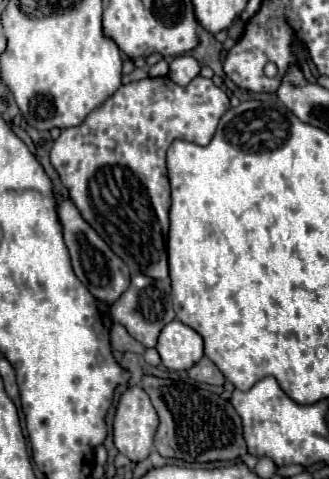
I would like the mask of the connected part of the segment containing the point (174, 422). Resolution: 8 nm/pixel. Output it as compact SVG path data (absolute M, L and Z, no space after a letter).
M152 375L142 379L142 389L148 393L160 417L154 447L162 457L176 457L186 463L212 463L234 461L246 455L242 421L230 401L186 381L158 379Z

